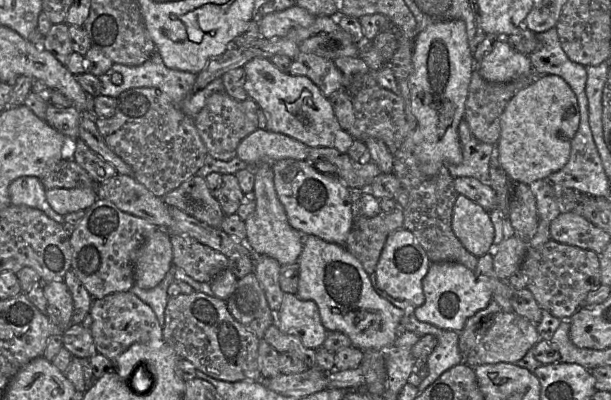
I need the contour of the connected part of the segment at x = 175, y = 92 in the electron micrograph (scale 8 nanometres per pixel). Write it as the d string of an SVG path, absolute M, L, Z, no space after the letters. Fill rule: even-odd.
M155 51L146 62L139 66L113 63L112 68L107 73L98 76L98 78L102 85L101 95L117 98L122 92L131 88L155 88L166 94L174 105L179 106L186 115L192 118L203 109L211 94L225 92L221 78L214 79L204 89L198 92L191 92L196 82L197 74L168 68L157 51ZM113 73L120 73L122 75L121 84L114 84L112 82L111 75Z

